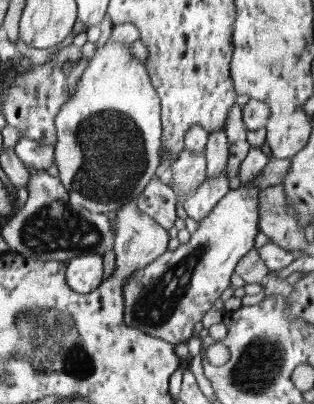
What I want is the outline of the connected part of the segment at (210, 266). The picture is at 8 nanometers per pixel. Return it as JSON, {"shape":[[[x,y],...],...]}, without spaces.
{"shape":[[[244,185],[228,191],[216,206],[203,218],[198,229],[191,234],[188,244],[180,244],[174,252],[164,252],[157,260],[144,269],[130,275],[122,288],[124,298],[124,322],[132,328],[142,330],[153,337],[170,344],[188,341],[194,334],[194,324],[200,322],[214,306],[214,302],[231,286],[232,274],[240,259],[255,249],[254,239],[258,234],[259,194],[254,185]]]}

